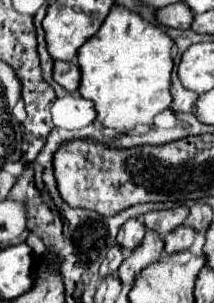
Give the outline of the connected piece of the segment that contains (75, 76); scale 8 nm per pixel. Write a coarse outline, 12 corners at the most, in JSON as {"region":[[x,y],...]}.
{"region":[[54,62],[54,80],[68,92],[80,86],[76,62]]}

